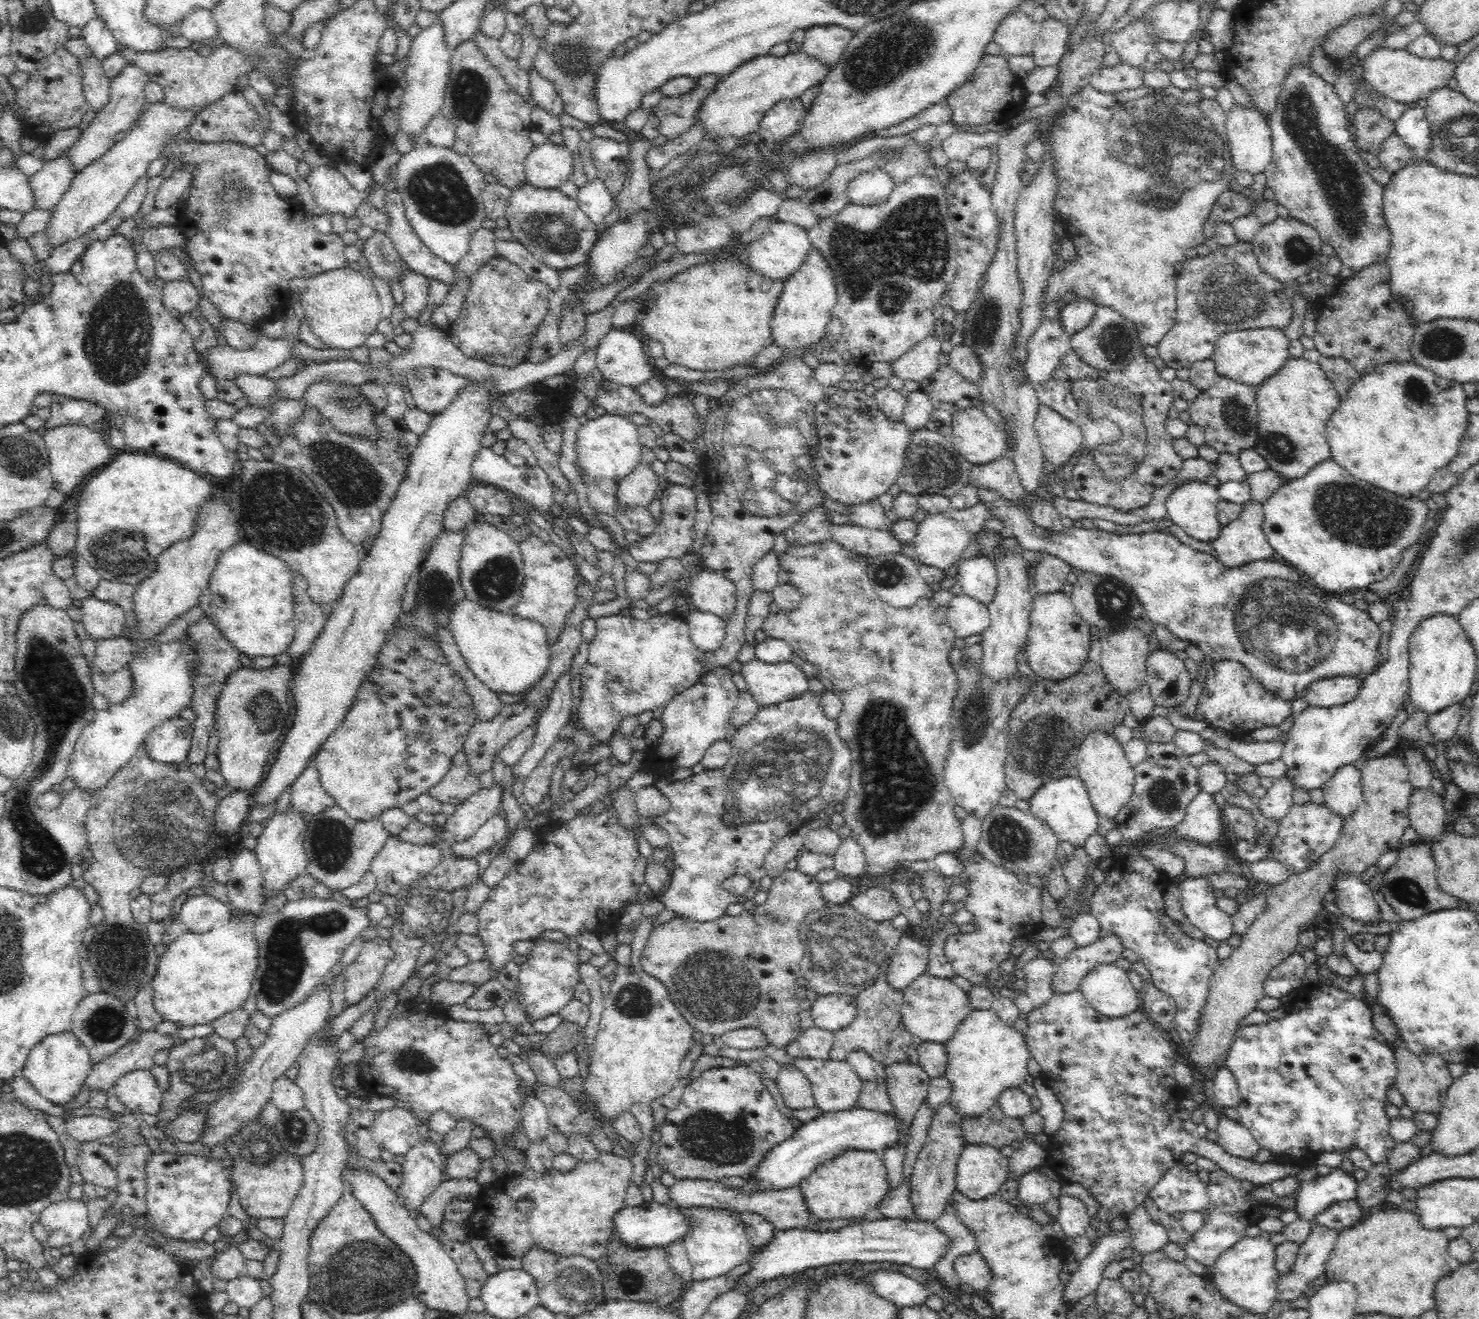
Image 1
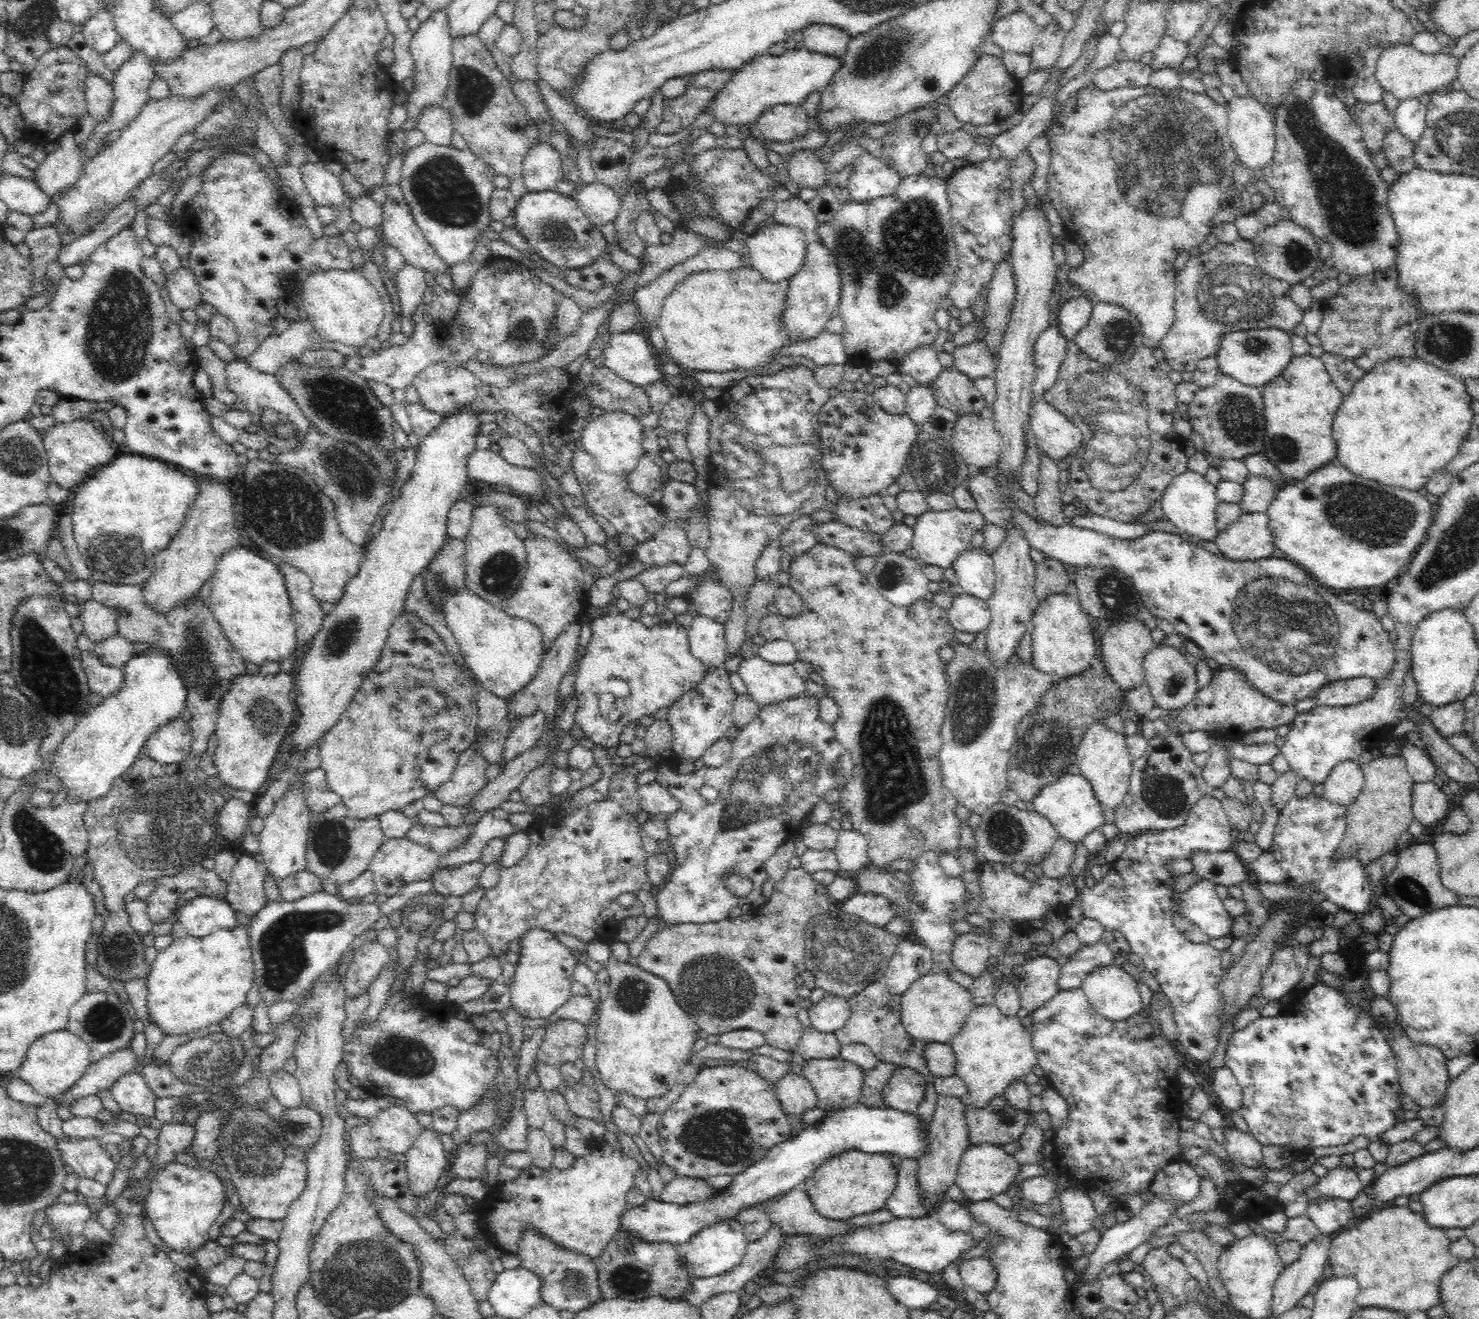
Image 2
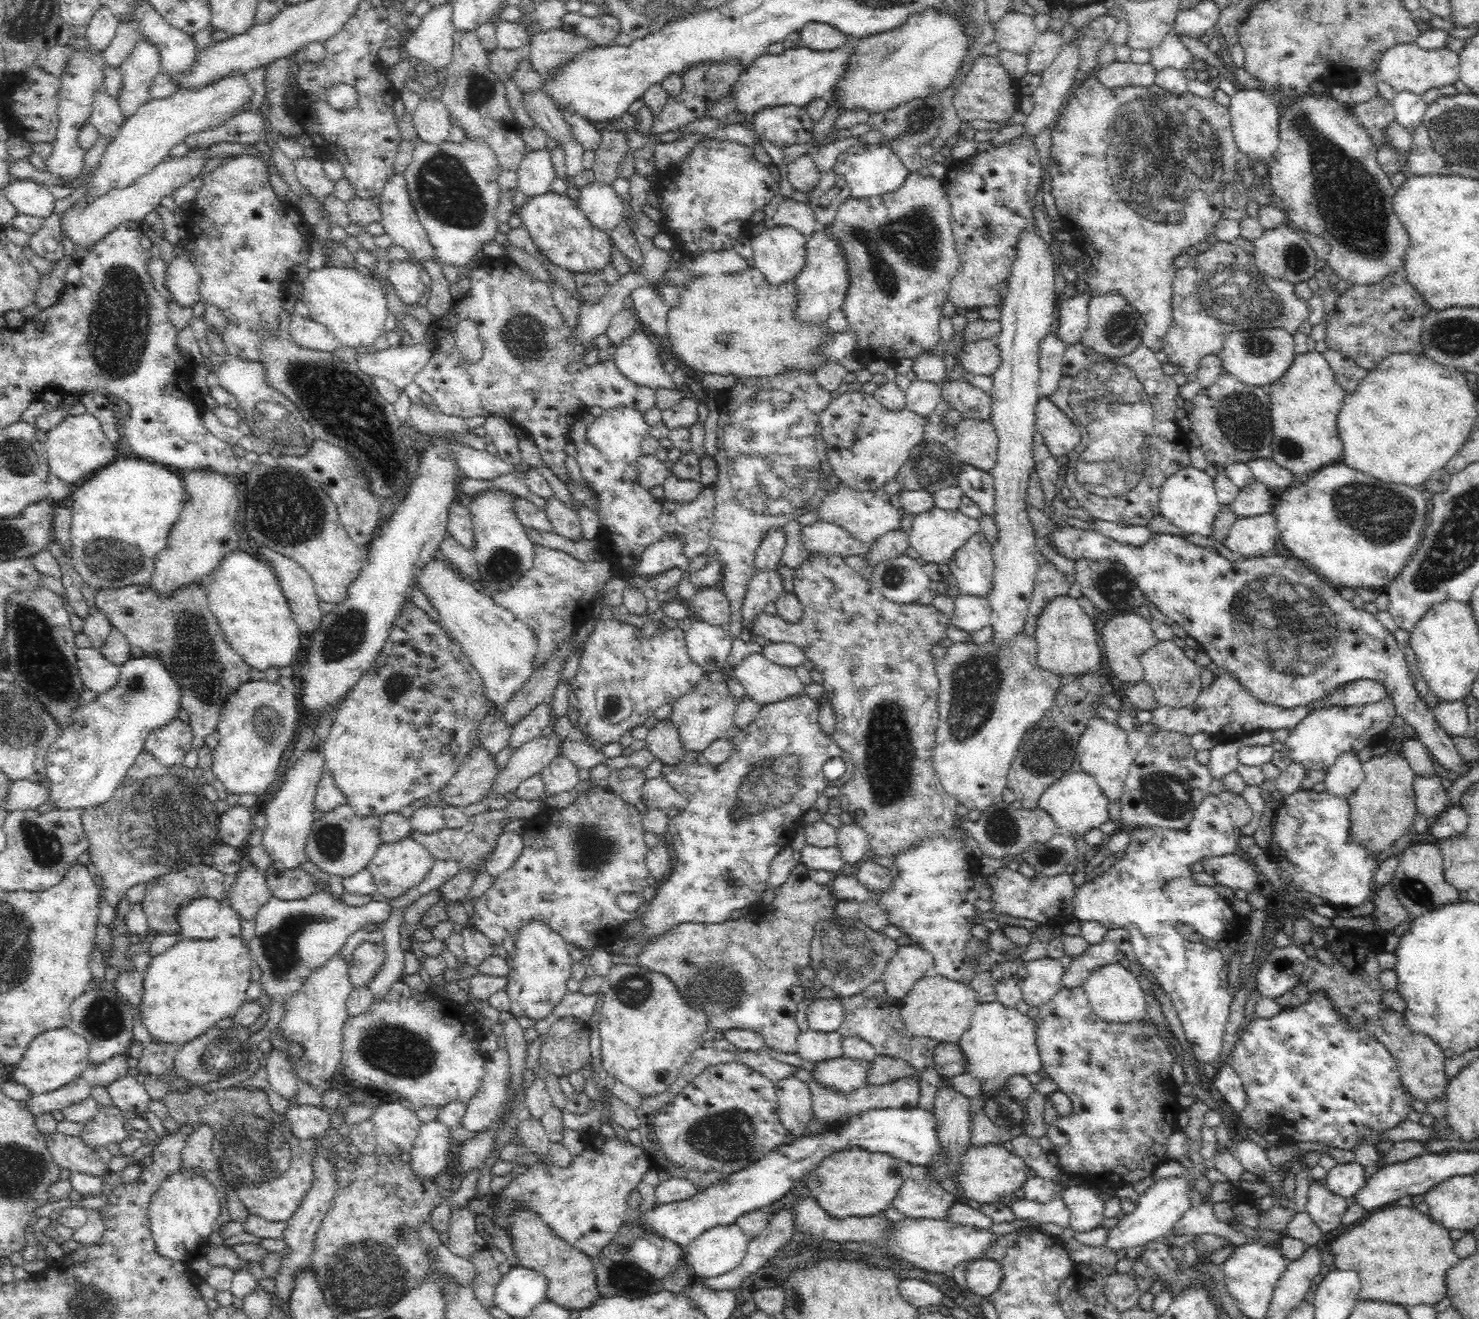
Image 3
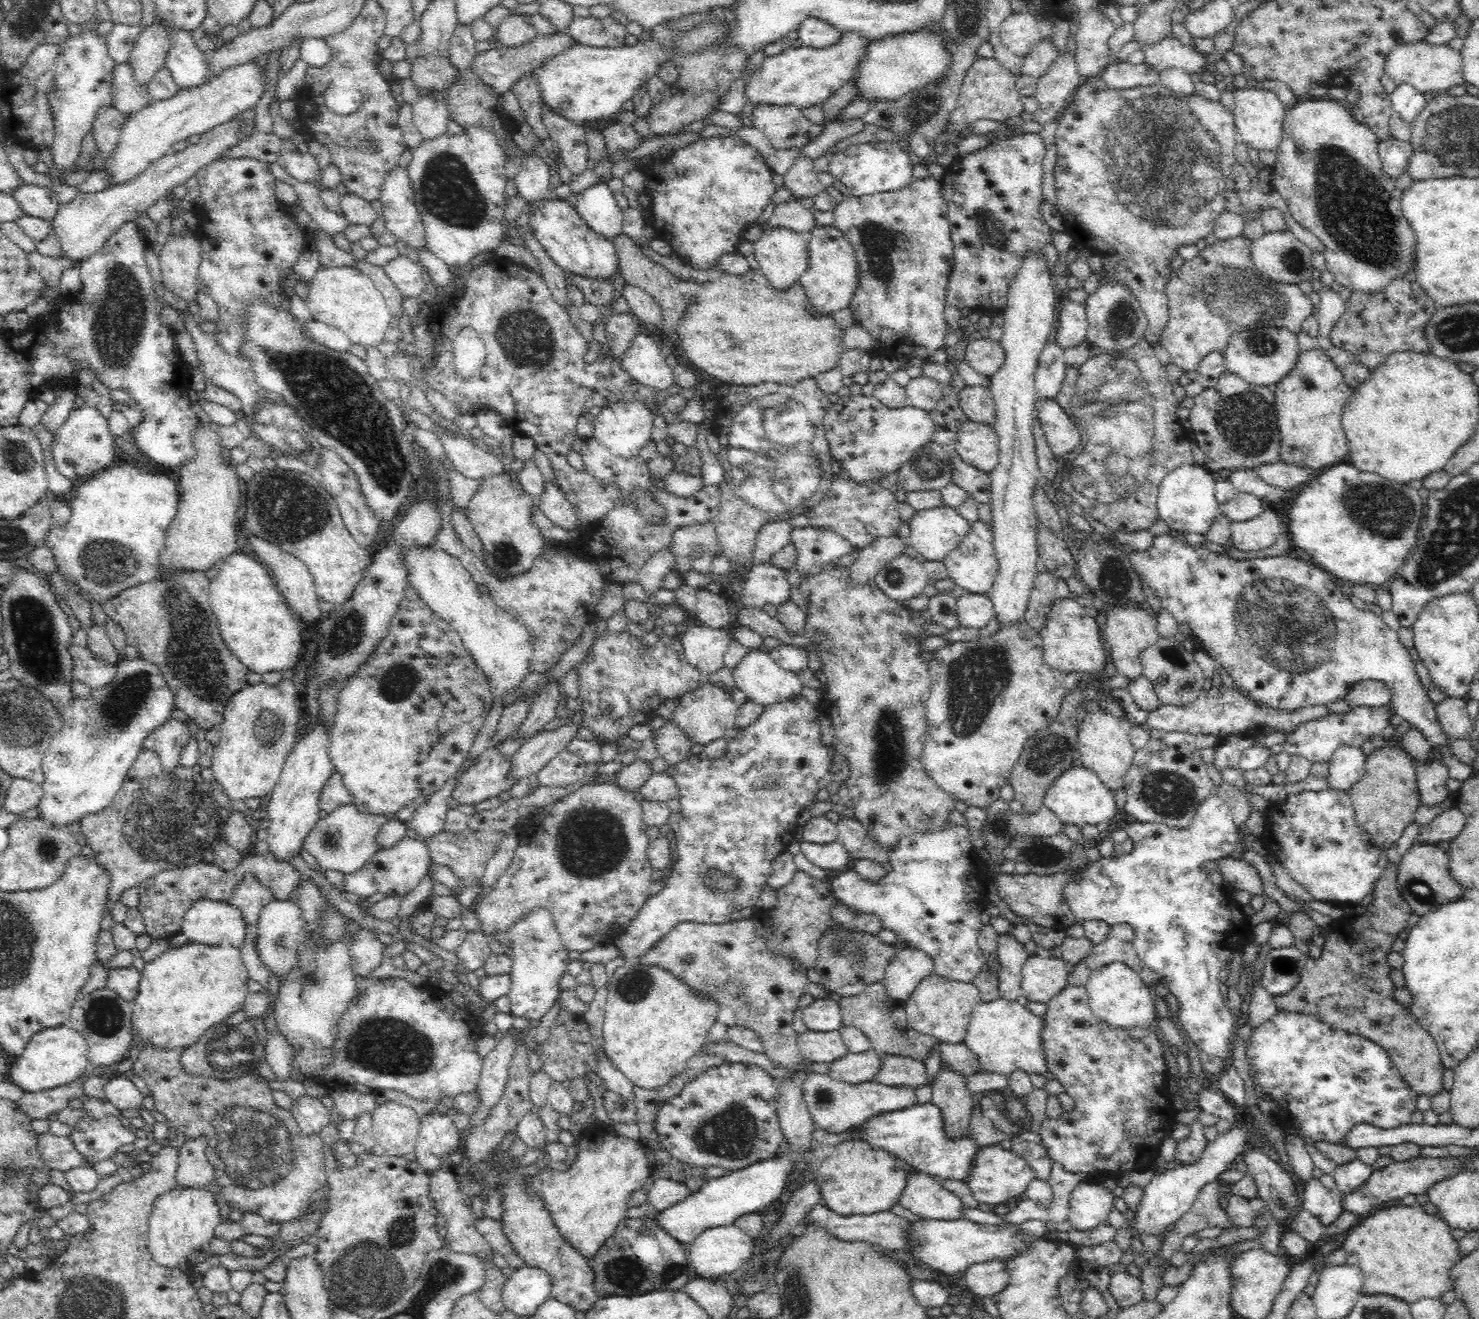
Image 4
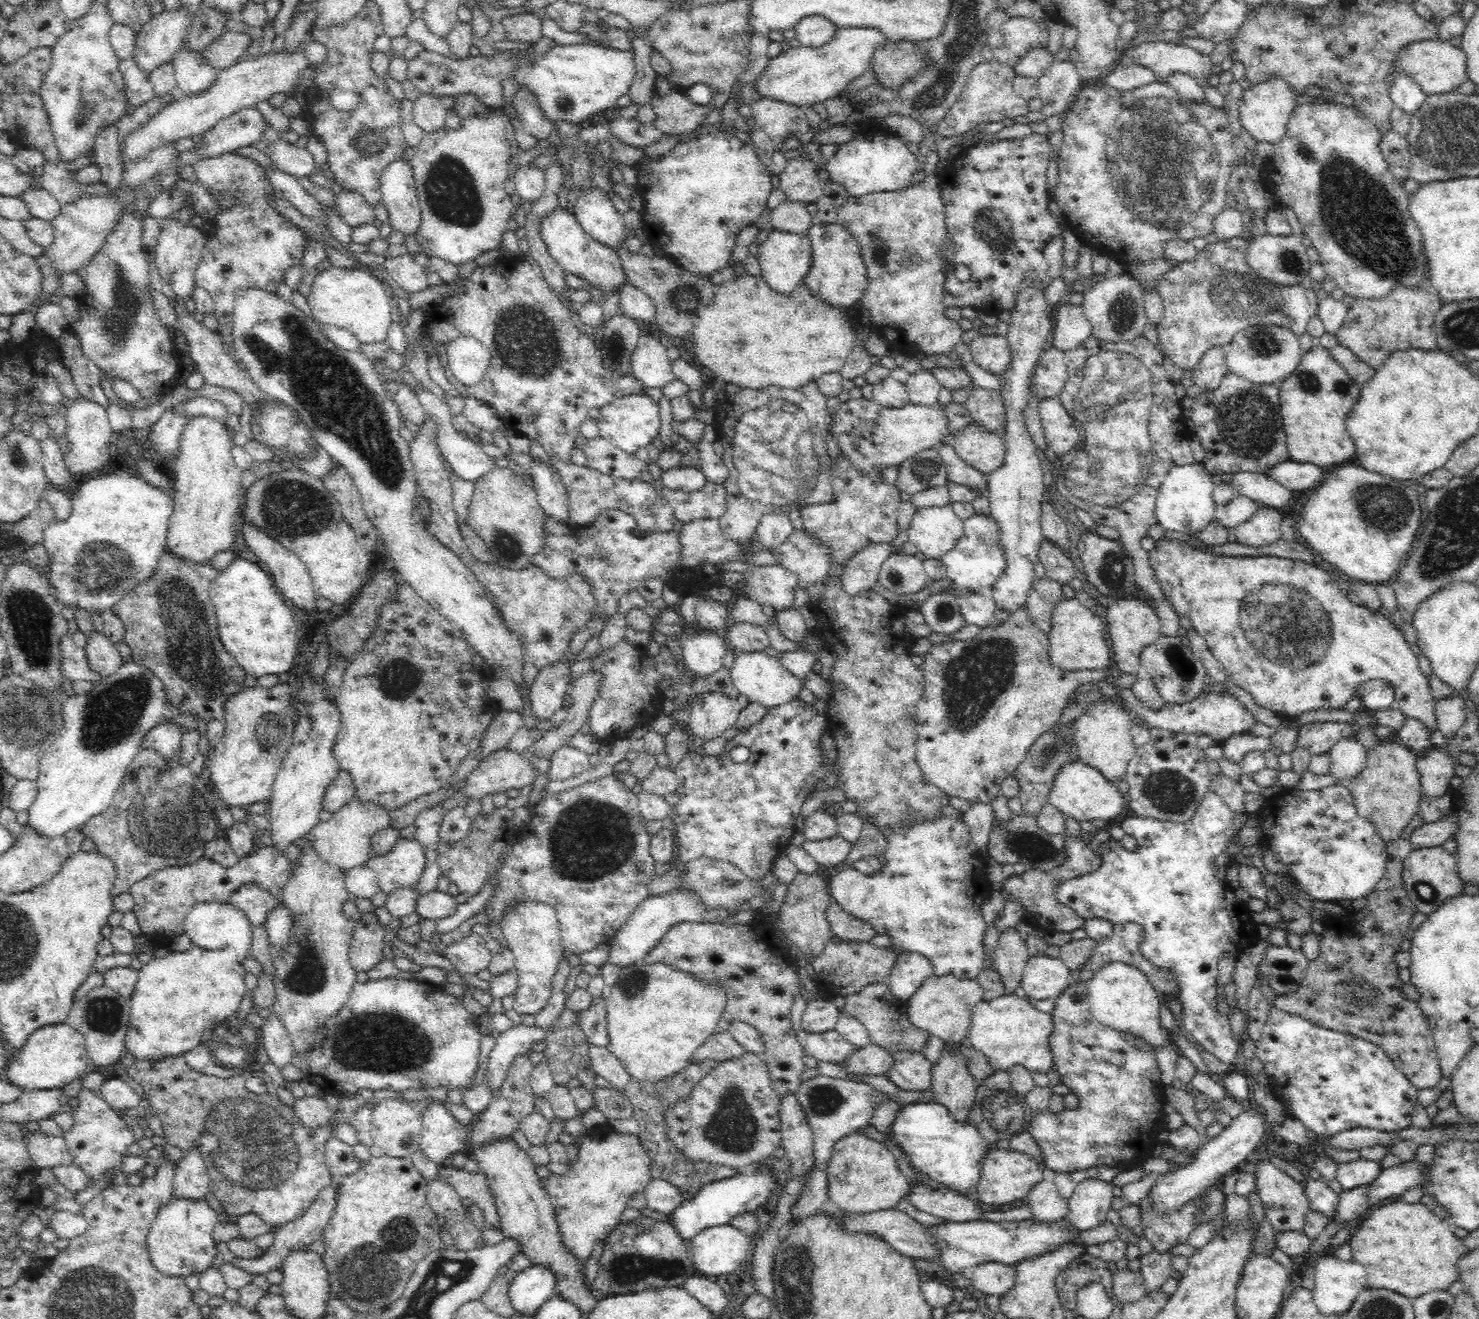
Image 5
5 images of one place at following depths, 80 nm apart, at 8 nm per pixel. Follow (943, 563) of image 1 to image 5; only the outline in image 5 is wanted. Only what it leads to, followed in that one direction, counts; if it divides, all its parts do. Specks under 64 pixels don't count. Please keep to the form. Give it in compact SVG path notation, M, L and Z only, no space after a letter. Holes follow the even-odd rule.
M950 505L918 507L907 534L907 540L915 544L925 558L940 559L963 535L963 520Z

